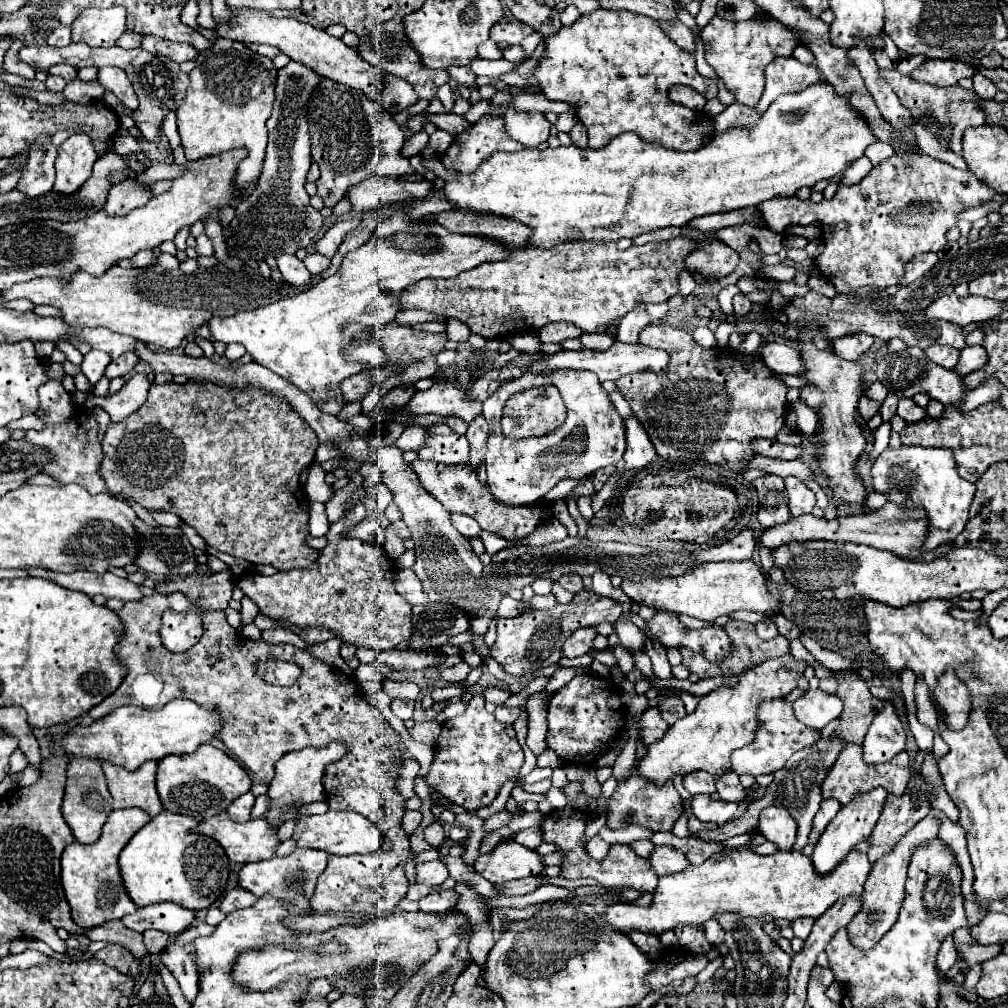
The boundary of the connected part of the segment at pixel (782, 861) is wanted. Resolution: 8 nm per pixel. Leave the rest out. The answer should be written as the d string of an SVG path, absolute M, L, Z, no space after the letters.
M737 847L737 849L723 849L709 857L703 865L687 869L687 873L677 873L671 877L659 877L659 887L653 893L653 903L649 909L643 909L633 903L615 903L609 905L603 913L597 913L591 905L579 905L579 911L585 913L599 929L613 927L615 931L621 931L629 935L631 931L643 931L649 935L659 937L663 931L671 931L677 925L701 925L707 919L717 919L723 913L735 913L739 917L761 917L761 915L771 915L775 919L797 919L797 917L819 917L825 913L839 897L843 895L861 895L863 893L863 883L867 881L867 875L871 871L871 863L867 861L865 853L851 851L839 867L831 873L821 877L815 873L811 859L805 857L803 853L797 851L779 851L775 855L759 855L747 847Z

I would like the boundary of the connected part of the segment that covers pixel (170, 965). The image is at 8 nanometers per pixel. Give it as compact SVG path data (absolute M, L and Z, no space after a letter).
M207 923L191 927L187 931L179 933L161 953L163 965L179 981L181 991L185 993L185 997L189 1001L195 1001L197 991L199 991L199 987L197 987L197 965L195 965L193 939L203 937L203 935L211 935L213 931L215 931L215 927L211 927Z

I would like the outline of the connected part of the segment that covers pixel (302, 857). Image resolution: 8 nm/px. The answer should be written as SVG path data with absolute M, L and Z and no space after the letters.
M295 849L287 857L273 857L259 863L247 863L239 871L239 887L251 891L255 897L263 897L265 893L271 893L281 903L289 901L287 905L291 905L289 907L291 913L307 913L311 911L309 901L313 897L317 877L323 873L327 865L327 857L329 853L323 853L317 849Z

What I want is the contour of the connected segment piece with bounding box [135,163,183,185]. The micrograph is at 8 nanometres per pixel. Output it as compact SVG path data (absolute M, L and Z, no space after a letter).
M153 163L143 175L135 177L135 181L139 181L141 185L153 185L159 179L173 179L179 177L183 171L177 165L165 165L165 163Z

